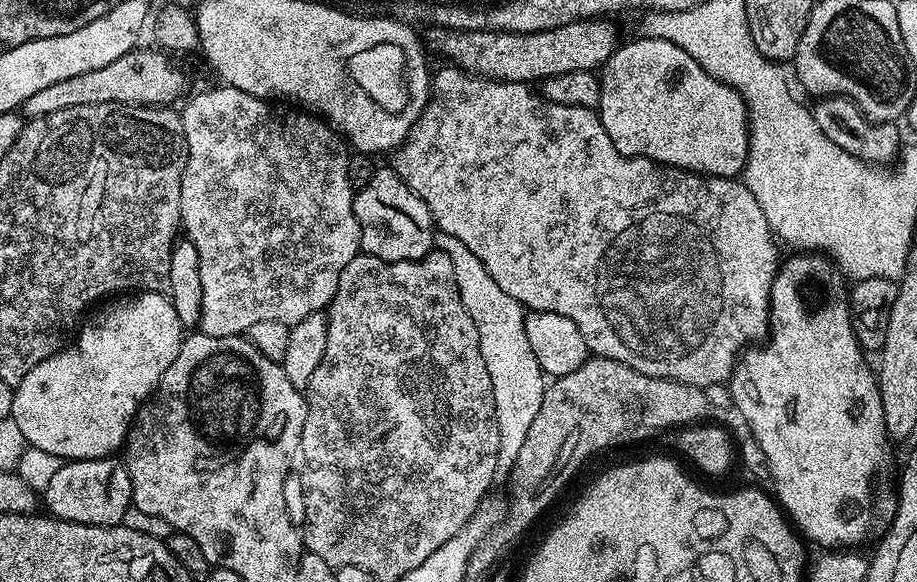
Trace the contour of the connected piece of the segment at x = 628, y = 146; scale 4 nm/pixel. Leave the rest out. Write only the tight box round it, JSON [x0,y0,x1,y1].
[598,36,748,177]

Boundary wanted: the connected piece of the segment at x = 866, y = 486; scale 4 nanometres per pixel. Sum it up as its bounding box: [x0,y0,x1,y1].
[726,254,896,550]

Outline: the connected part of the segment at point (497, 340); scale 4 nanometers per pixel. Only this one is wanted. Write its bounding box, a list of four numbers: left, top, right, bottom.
[434,231,546,481]

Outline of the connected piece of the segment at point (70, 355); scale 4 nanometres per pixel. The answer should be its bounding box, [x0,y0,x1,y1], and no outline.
[10,292,182,461]

